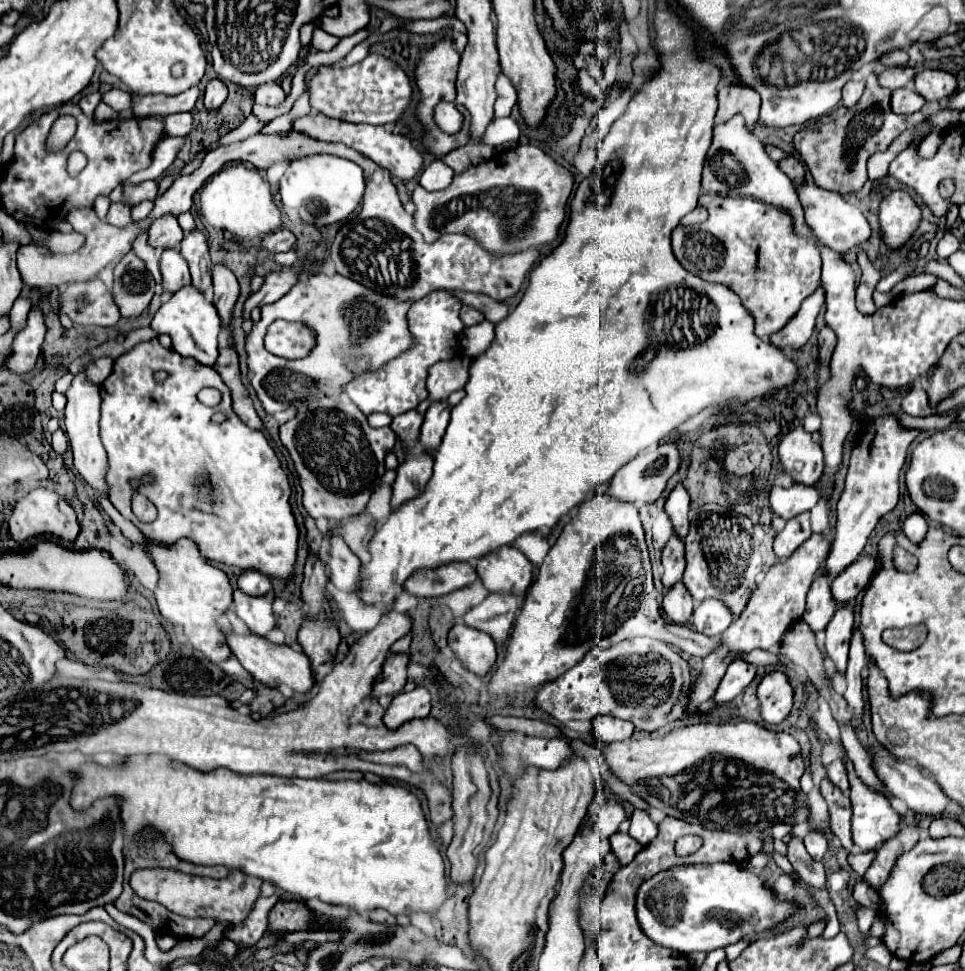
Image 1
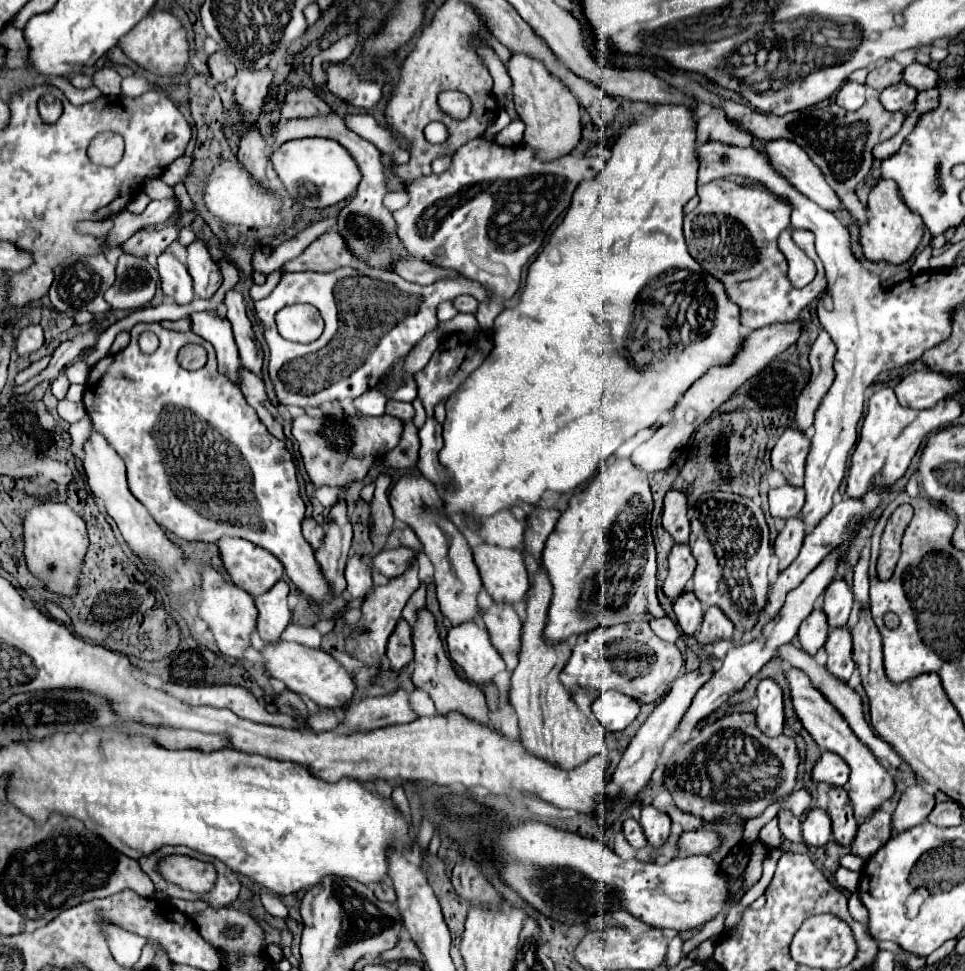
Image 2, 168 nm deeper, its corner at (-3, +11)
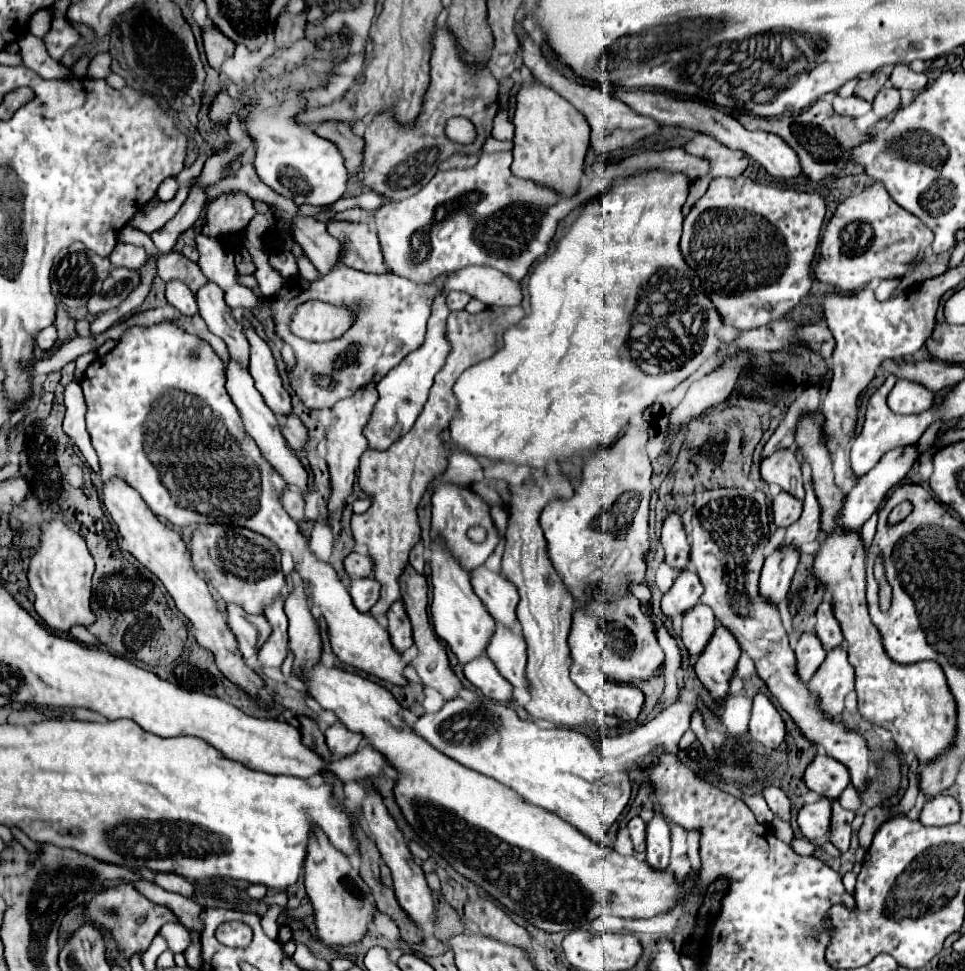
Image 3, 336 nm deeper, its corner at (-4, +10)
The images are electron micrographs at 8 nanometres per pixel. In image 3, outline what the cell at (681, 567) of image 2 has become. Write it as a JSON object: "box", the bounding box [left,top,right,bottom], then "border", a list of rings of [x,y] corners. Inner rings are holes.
{"box":[661,569,703,619],"border":[[[687,569],[687,573],[677,575],[669,593],[663,595],[661,611],[669,619],[673,619],[675,615],[683,615],[685,611],[689,611],[697,605],[701,595],[703,595],[703,585],[701,585],[697,573]]]}

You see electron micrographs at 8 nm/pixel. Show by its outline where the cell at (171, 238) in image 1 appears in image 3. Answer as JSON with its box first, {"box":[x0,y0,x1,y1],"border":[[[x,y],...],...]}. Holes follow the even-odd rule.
{"box":[109,243,147,269],"border":[[[119,243],[113,253],[109,255],[109,261],[115,265],[115,267],[125,267],[125,269],[141,269],[147,261],[147,253],[143,247],[137,247],[137,245],[125,245],[125,243]]]}

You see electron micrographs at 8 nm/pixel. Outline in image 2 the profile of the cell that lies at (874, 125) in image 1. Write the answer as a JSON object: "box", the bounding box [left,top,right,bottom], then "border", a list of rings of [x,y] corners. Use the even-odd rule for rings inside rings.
{"box":[698,92,906,222],"border":[[[698,92],[698,102],[706,102],[710,106],[724,106],[728,118],[736,120],[740,124],[740,128],[750,130],[754,136],[762,138],[762,140],[792,140],[798,146],[804,148],[804,152],[810,156],[810,160],[824,172],[828,184],[836,190],[836,194],[840,196],[844,208],[860,222],[866,222],[866,208],[864,204],[858,200],[856,196],[856,186],[868,176],[868,170],[872,168],[872,148],[882,142],[892,138],[906,114],[904,112],[888,112],[882,104],[878,96],[872,96],[866,100],[866,104],[860,110],[848,112],[844,108],[840,108],[838,104],[830,104],[826,110],[802,110],[802,112],[792,112],[788,116],[774,116],[774,114],[764,114],[758,112],[754,108],[750,108],[748,104],[742,102],[734,102],[734,100],[718,100],[714,94],[710,92]]]}

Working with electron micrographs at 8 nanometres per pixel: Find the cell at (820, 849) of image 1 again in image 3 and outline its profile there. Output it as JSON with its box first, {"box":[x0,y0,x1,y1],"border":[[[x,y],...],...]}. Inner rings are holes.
{"box":[797,797,831,841],"border":[[[821,797],[815,803],[803,805],[797,813],[797,823],[801,833],[809,841],[825,837],[829,833],[829,823],[831,823],[831,801]]]}

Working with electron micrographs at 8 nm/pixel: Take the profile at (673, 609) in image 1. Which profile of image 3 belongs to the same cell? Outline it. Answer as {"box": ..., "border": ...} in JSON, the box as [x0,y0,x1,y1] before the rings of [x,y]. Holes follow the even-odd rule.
{"box":[681,603,715,659],"border":[[[699,603],[697,609],[689,609],[689,613],[685,613],[681,641],[691,659],[697,659],[705,651],[715,627],[713,611],[703,603]]]}

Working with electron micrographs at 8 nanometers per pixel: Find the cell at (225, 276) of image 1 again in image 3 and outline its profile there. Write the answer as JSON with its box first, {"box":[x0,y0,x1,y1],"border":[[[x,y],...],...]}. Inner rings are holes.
{"box":[247,327,293,417],"border":[[[253,327],[247,329],[247,339],[251,343],[251,377],[255,381],[257,391],[263,395],[267,407],[277,415],[277,417],[289,417],[293,413],[291,405],[291,395],[283,389],[283,381],[279,377],[273,353],[269,345],[255,333]]]}

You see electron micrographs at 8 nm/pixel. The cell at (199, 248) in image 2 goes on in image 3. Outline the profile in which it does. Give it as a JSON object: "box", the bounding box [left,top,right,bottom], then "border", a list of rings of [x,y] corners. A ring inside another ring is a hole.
{"box":[197,281,249,369],"border":[[[209,281],[203,289],[199,289],[197,303],[199,315],[207,323],[209,331],[227,343],[233,361],[249,369],[249,341],[243,335],[241,325],[235,321],[233,311],[227,307],[223,291],[213,281]]]}

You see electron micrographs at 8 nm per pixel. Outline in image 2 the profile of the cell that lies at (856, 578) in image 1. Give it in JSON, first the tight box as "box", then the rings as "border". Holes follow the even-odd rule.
{"box":[824,580,854,626],"border":[[[834,580],[824,594],[824,612],[830,626],[844,626],[854,604],[854,594],[846,580]]]}

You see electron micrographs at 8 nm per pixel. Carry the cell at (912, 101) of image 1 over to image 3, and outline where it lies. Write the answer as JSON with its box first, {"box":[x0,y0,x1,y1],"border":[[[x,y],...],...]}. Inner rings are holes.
{"box":[873,85,901,119],"border":[[[885,85],[885,87],[877,93],[877,97],[875,97],[875,101],[873,101],[873,113],[875,113],[879,119],[885,119],[885,117],[891,117],[891,115],[899,109],[899,105],[901,105],[901,95],[899,95],[899,91],[897,91],[895,87],[891,87],[891,85]]]}

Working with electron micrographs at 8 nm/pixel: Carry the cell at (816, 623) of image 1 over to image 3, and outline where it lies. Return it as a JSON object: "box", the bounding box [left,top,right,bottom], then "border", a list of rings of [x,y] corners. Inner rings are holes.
{"box":[795,633,825,683],"border":[[[803,633],[803,637],[795,647],[795,659],[797,659],[795,669],[799,679],[803,683],[809,683],[809,679],[825,659],[825,649],[821,649],[821,641],[817,641],[817,635]]]}

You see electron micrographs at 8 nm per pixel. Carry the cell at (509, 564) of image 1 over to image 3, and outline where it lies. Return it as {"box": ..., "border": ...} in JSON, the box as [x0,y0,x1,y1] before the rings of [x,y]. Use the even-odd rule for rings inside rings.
{"box":[471,565,519,629],"border":[[[481,565],[473,571],[471,585],[499,625],[507,629],[517,627],[515,607],[519,603],[519,595],[511,581],[507,581],[501,573],[493,573],[485,565]]]}

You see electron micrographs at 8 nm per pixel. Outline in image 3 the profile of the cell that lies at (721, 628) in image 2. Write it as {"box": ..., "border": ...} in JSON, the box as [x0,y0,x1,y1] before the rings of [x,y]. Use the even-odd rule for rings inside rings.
{"box":[693,625,741,703],"border":[[[719,625],[717,633],[713,633],[713,641],[709,641],[709,649],[705,649],[705,655],[695,661],[693,667],[697,679],[703,683],[715,703],[725,701],[729,693],[729,681],[735,673],[739,655],[741,649],[735,637],[729,633],[729,629]]]}

